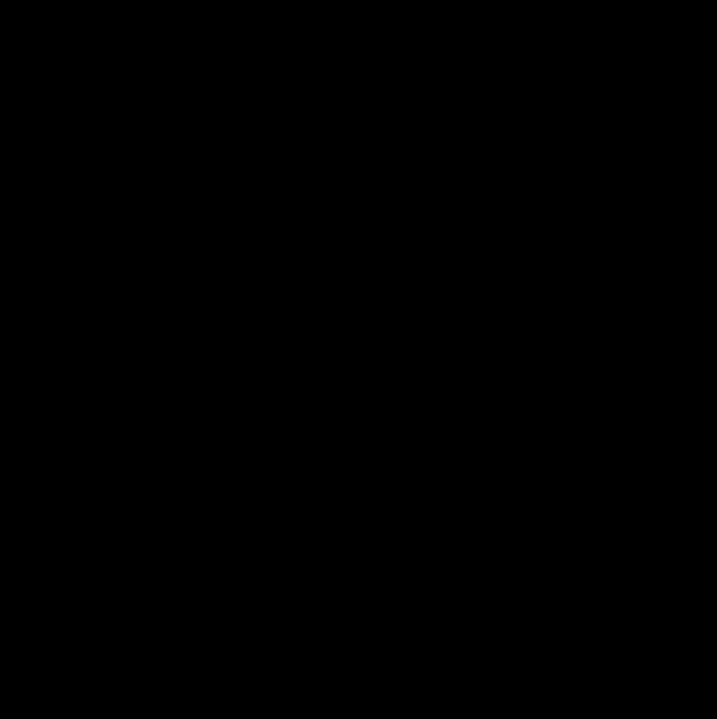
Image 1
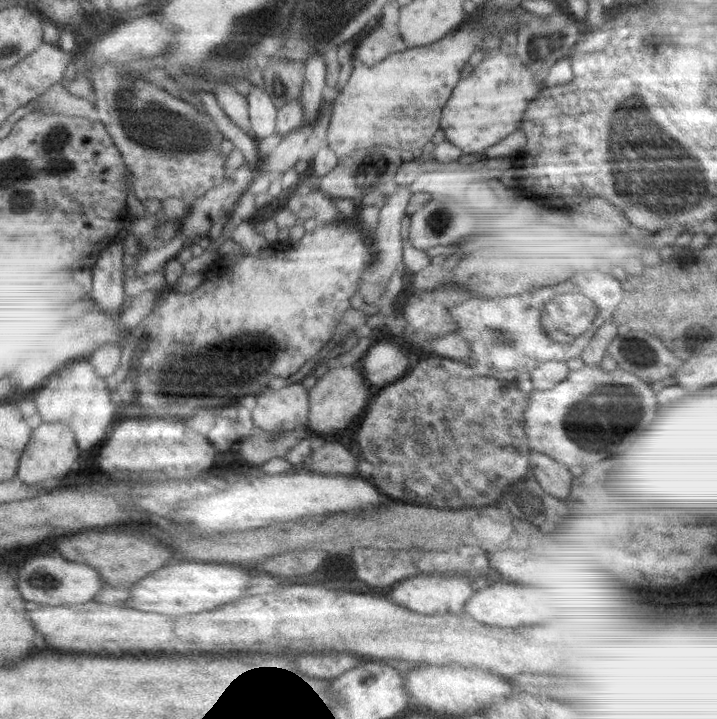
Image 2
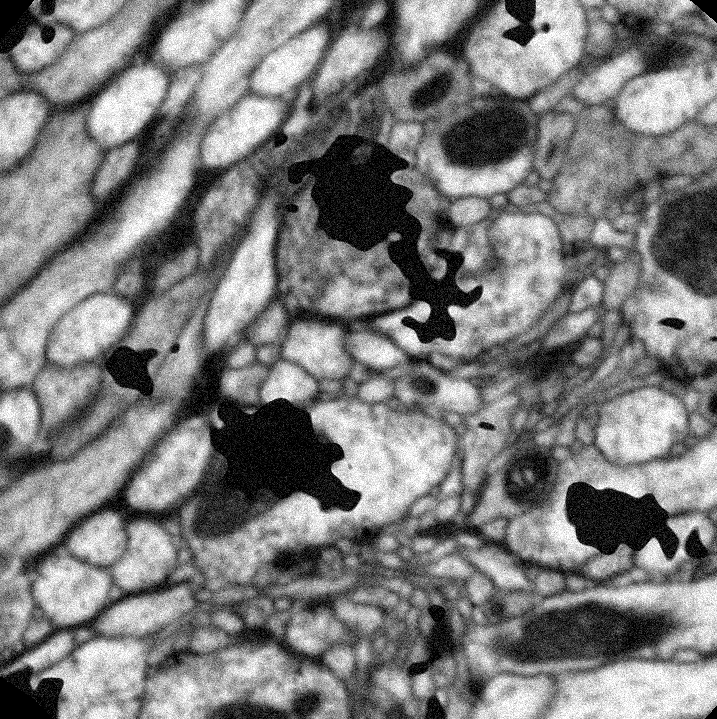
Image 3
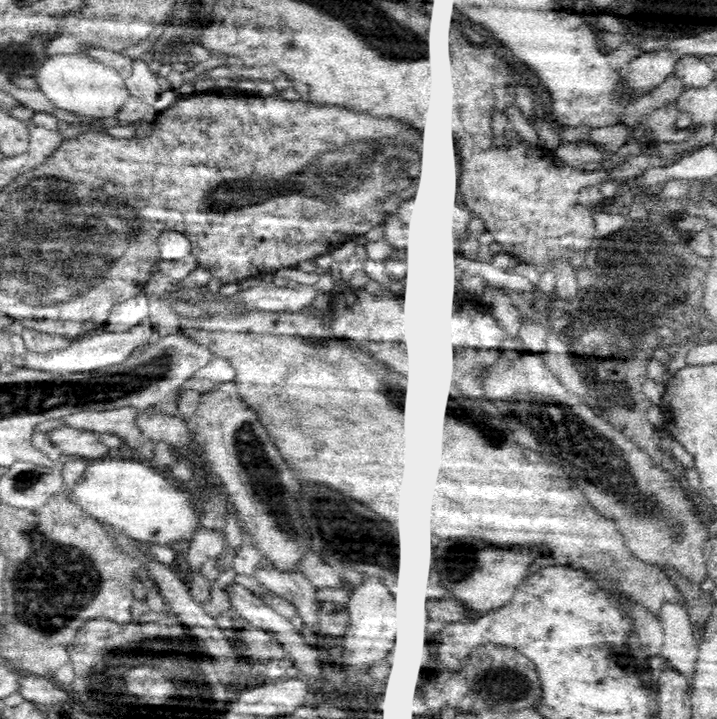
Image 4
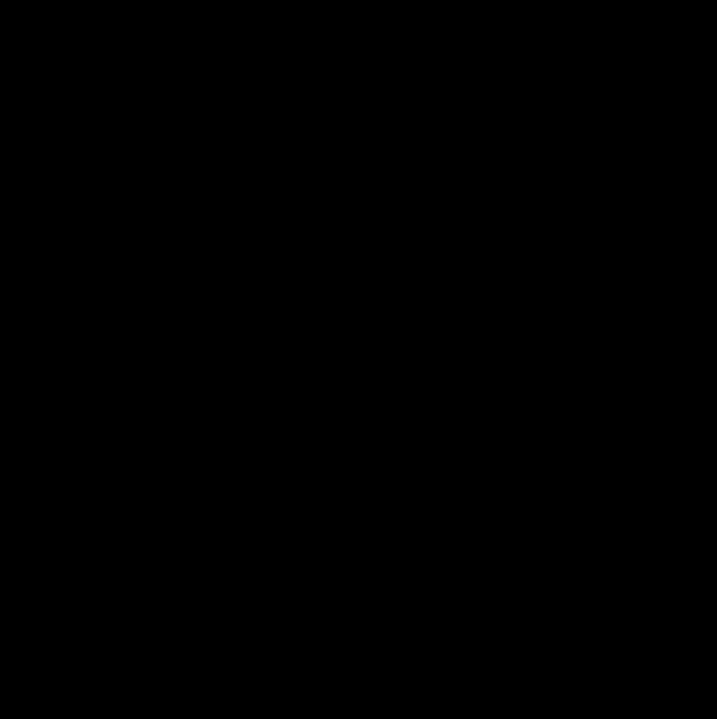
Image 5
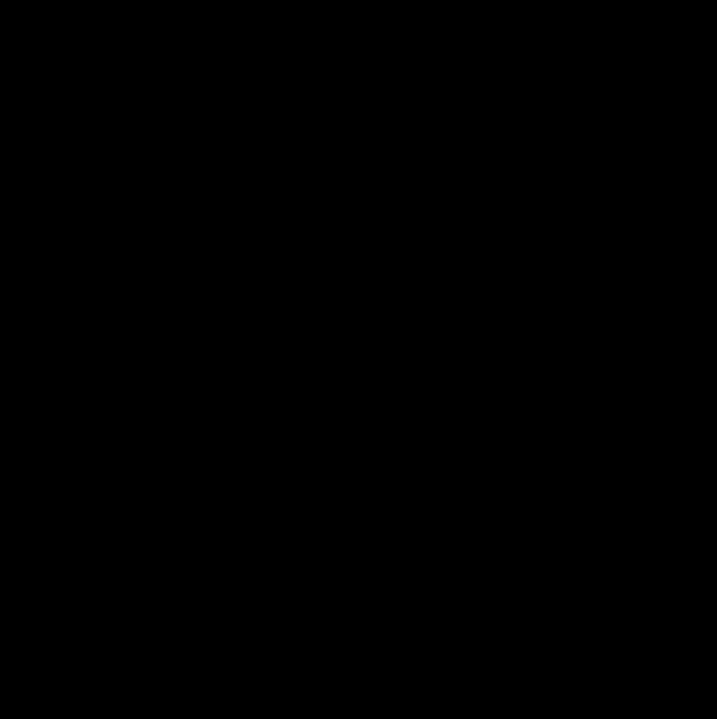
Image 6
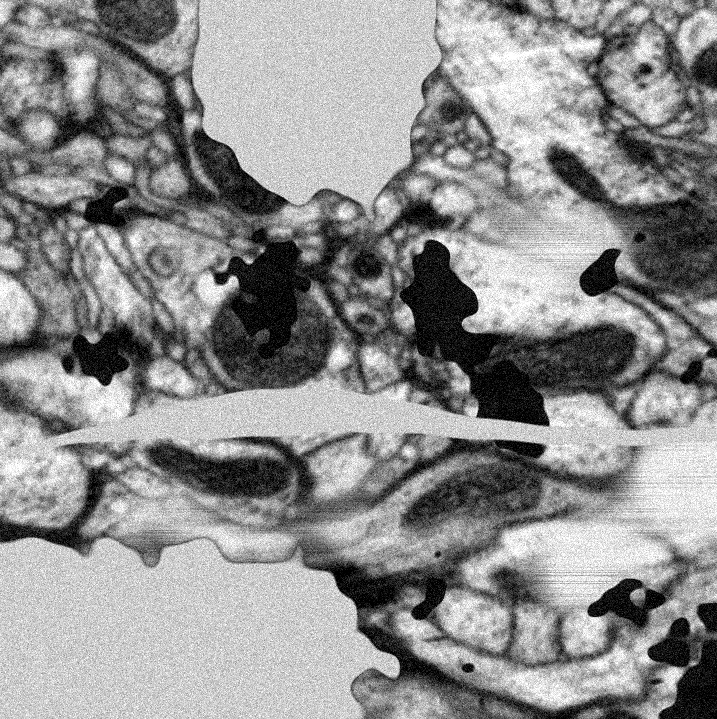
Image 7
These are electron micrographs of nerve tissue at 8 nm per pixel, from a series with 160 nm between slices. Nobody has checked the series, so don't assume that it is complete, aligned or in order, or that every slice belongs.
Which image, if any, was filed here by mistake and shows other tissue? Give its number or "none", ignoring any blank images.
4

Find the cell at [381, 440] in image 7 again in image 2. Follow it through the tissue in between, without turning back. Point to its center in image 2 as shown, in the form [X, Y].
[279, 410]

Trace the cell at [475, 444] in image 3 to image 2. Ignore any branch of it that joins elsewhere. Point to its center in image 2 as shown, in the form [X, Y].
[315, 205]

